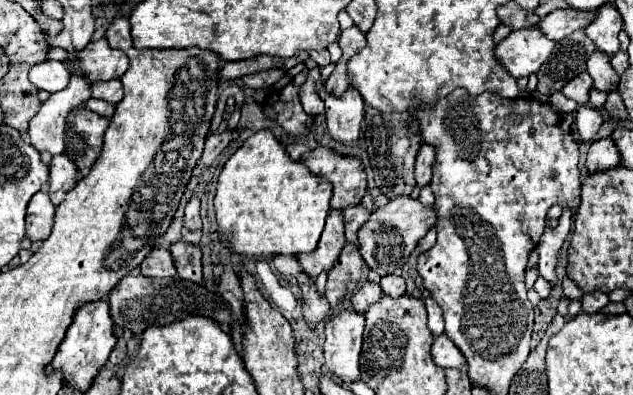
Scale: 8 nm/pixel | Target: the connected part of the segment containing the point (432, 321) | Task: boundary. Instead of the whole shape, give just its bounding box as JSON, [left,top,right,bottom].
[424,297,444,337]

